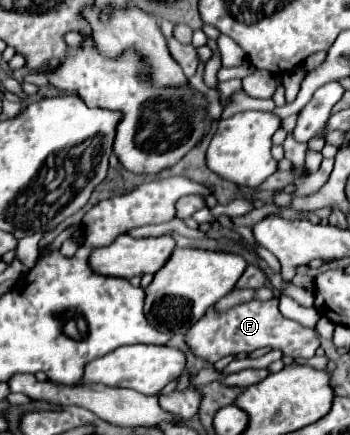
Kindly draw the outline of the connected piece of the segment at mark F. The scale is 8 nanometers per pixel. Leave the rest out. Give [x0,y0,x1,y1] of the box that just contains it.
[184,298,320,364]

